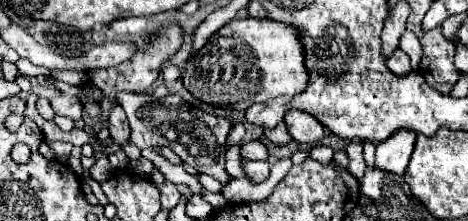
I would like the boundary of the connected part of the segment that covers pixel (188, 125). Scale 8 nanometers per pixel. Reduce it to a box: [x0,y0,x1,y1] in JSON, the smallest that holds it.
[119,93,231,183]

